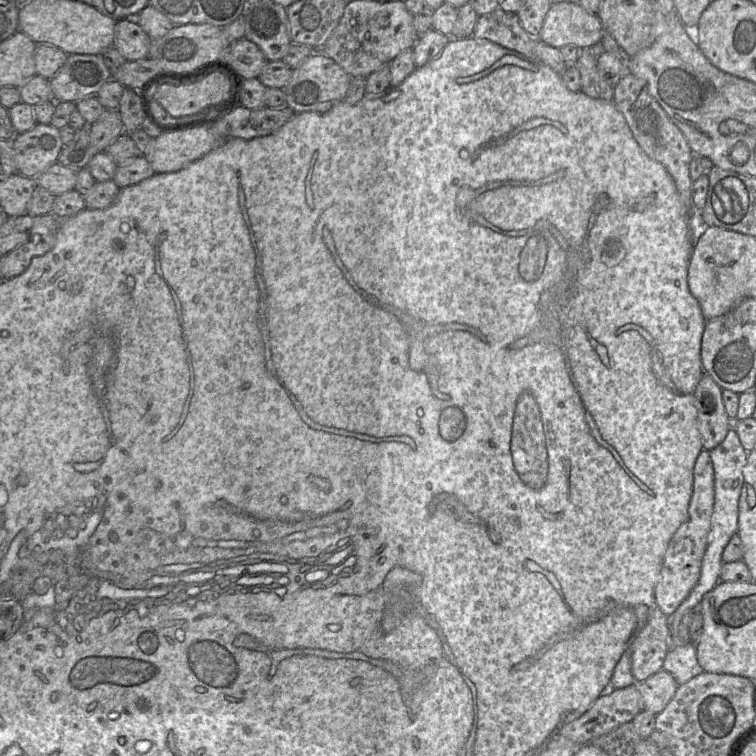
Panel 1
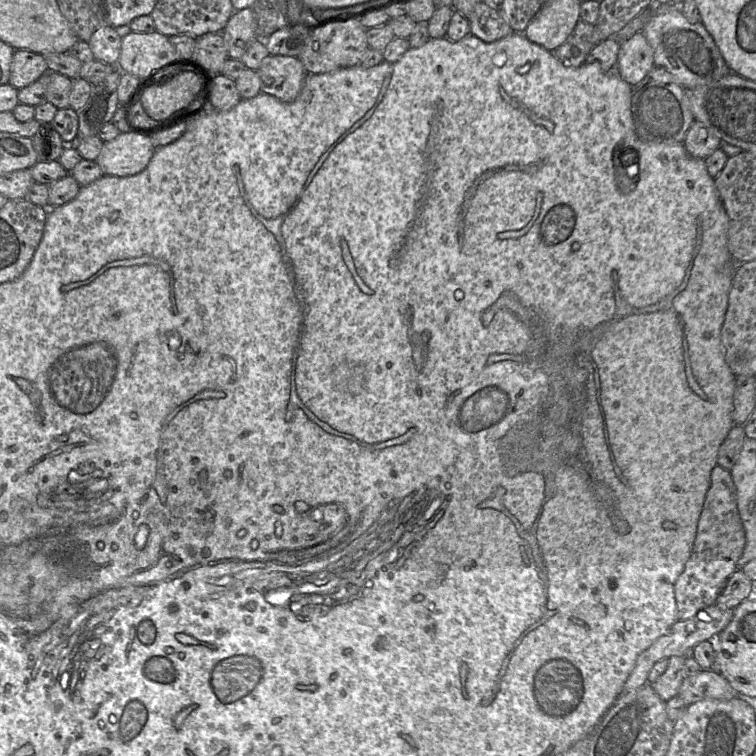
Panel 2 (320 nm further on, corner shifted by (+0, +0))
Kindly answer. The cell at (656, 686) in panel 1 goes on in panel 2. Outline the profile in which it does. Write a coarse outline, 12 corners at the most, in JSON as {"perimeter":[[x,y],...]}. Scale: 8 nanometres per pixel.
{"perimeter":[[716,670],[684,678],[677,696],[688,706],[740,695]]}

